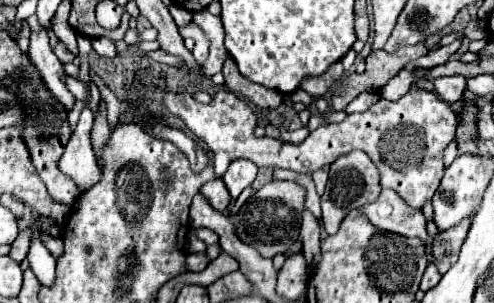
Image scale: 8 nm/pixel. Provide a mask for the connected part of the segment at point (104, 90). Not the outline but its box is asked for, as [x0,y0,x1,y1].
[91,72,121,126]

